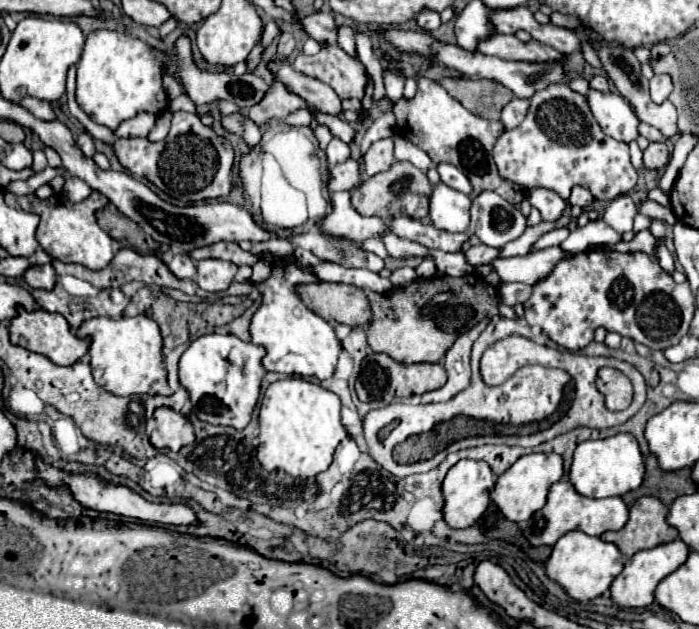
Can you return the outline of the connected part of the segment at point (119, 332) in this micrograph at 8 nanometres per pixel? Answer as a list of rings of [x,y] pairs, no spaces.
[[[149,316],[135,318],[91,318],[81,324],[77,334],[89,336],[91,346],[91,368],[93,380],[115,396],[133,396],[133,394],[161,394],[171,396],[173,390],[167,384],[167,370],[163,360],[163,340],[157,322]]]

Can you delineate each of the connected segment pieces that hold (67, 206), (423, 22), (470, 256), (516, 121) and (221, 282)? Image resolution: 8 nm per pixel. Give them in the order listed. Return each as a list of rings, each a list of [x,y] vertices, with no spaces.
[[[5,192],[5,202],[13,208],[23,208],[25,212],[33,212],[41,218],[39,228],[37,228],[37,242],[55,260],[79,262],[91,270],[101,270],[113,260],[115,252],[121,248],[121,244],[113,240],[107,232],[103,232],[95,220],[95,210],[103,208],[109,202],[99,192],[93,192],[87,200],[77,202],[77,204],[71,202],[65,194],[55,194],[47,200],[39,200],[35,194],[15,196],[11,192]]]
[[[423,10],[417,14],[417,24],[427,30],[427,32],[433,32],[441,26],[441,20],[439,20],[439,14],[433,12],[433,10]]]
[[[479,244],[479,246],[473,246],[473,248],[467,250],[467,260],[473,266],[481,266],[485,262],[491,262],[499,252],[501,252],[501,248],[493,248],[493,246]]]
[[[513,98],[513,100],[503,108],[503,112],[501,112],[501,122],[503,122],[503,126],[505,126],[507,130],[517,128],[517,126],[523,122],[523,118],[525,118],[527,108],[529,108],[529,100]]]
[[[201,260],[197,262],[197,284],[207,292],[223,292],[233,282],[237,266],[225,260]]]

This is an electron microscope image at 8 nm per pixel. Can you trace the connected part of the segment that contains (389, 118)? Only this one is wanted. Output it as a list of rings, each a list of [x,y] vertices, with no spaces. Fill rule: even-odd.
[[[393,112],[377,114],[377,118],[373,120],[371,128],[365,132],[363,142],[361,142],[361,146],[359,146],[359,154],[361,154],[361,156],[359,156],[361,174],[363,174],[363,168],[365,168],[365,164],[363,164],[363,154],[369,150],[369,146],[371,146],[375,140],[385,138],[385,136],[391,136],[391,134],[393,134],[393,128],[395,128],[395,116],[393,116]]]

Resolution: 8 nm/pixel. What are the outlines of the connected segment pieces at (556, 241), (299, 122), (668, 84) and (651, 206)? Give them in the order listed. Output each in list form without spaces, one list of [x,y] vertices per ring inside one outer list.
[[[567,228],[551,230],[551,232],[543,234],[543,236],[531,246],[531,252],[539,252],[539,250],[545,250],[545,248],[551,248],[551,246],[559,246],[567,236],[569,236],[569,230],[567,230]]]
[[[303,108],[303,110],[297,110],[297,112],[289,114],[283,122],[285,122],[287,126],[307,126],[307,124],[311,122],[311,116],[309,116],[307,108]]]
[[[655,74],[651,78],[651,100],[655,104],[665,102],[669,98],[671,90],[673,90],[673,80],[669,74]]]
[[[645,198],[645,200],[639,202],[639,212],[645,214],[645,216],[649,216],[649,218],[665,220],[669,226],[673,226],[673,224],[677,222],[677,218],[675,218],[675,214],[673,214],[671,208],[665,208],[665,206],[661,206],[661,204],[649,200],[649,198]]]

